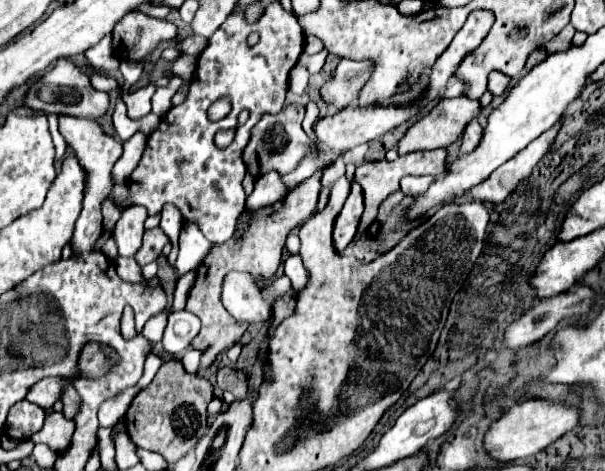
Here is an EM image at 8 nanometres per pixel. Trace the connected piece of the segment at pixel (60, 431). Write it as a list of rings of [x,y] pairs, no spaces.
[[[50,412],[46,416],[46,424],[40,432],[36,432],[32,436],[34,442],[44,442],[46,446],[50,446],[50,450],[54,450],[56,454],[66,452],[70,442],[72,442],[72,434],[74,434],[74,420],[66,420],[66,416],[62,416],[62,412]]]

